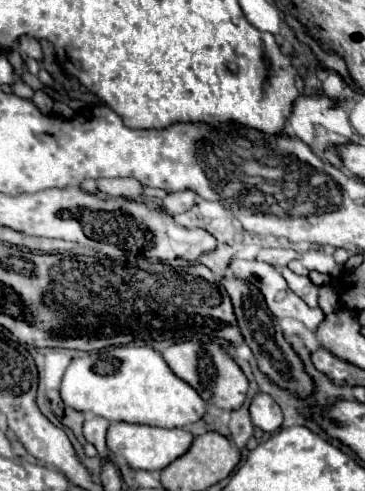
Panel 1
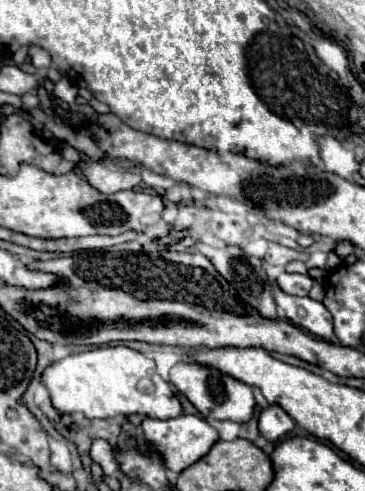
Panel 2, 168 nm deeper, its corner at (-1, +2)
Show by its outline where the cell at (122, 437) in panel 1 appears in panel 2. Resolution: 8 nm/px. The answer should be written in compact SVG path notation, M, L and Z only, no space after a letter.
M182 414L182 416L170 418L170 420L144 418L142 428L144 428L146 438L150 438L150 442L154 442L154 446L158 446L158 450L162 450L162 458L166 458L166 468L174 470L174 472L182 472L184 468L188 468L194 462L198 462L200 458L204 458L210 452L210 448L220 440L218 430L212 428L202 416Z

